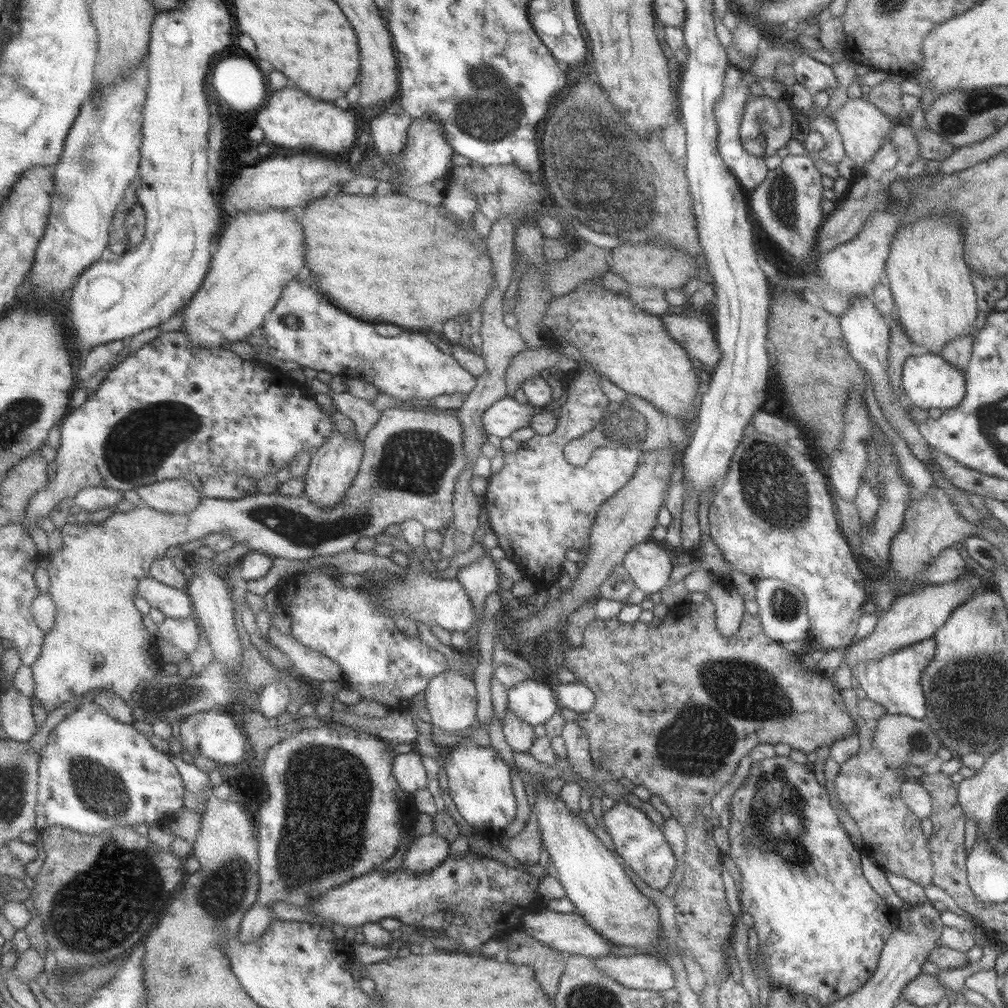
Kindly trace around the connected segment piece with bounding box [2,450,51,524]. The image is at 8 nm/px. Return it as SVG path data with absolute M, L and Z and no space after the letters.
M41 450L24 458L22 464L10 470L3 484L5 497L2 506L11 512L11 523L23 524L30 498L50 484L50 470L50 462Z

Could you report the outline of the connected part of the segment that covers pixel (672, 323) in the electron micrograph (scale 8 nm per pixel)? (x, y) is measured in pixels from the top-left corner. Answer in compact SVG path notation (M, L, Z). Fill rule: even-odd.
M666 313L660 317L668 334L687 350L690 358L700 360L705 369L715 369L721 352L708 321L675 313Z

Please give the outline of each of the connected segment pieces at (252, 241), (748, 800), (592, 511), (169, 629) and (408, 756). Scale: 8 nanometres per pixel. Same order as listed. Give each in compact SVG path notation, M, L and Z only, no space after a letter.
M274 208L274 210L266 211L248 211L245 213L240 213L235 219L228 220L226 228L222 231L222 236L219 239L219 249L215 252L215 257L213 258L213 269L210 271L209 277L206 279L205 285L202 290L198 292L197 296L193 298L193 301L184 308L184 312L187 314L187 325L185 330L190 334L191 339L195 345L200 345L201 347L225 347L226 349L231 349L231 344L238 341L246 341L252 334L258 334L263 332L264 326L267 323L267 318L269 314L278 306L281 301L283 294L287 290L287 286L290 282L296 280L298 274L302 274L302 270L308 266L308 250L306 242L306 230L305 226L302 226L302 221L296 218L294 214L290 216L290 210L282 210L282 208Z
M778 755L774 758L765 758L751 767L751 773L735 790L729 804L729 814L731 825L727 831L731 840L730 856L742 872L740 904L743 911L748 912L753 918L753 924L759 938L760 954L772 980L778 986L788 988L797 995L802 994L806 998L812 997L819 1000L823 1007L830 1006L833 1002L858 990L875 973L886 941L899 927L900 910L893 909L886 904L865 878L861 867L859 849L854 847L850 835L848 835L842 823L838 821L837 811L830 804L828 792L821 777L805 765L796 763L789 756Z
M590 365L579 366L578 370L565 374L562 387L570 393L570 396L567 403L558 410L561 416L558 430L548 436L537 434L528 442L524 442L518 452L505 453L505 467L490 478L486 506L491 514L491 527L499 538L501 548L520 566L525 577L540 588L538 592L548 590L551 584L560 580L564 570L564 560L568 558L566 552L585 550L589 545L590 534L594 528L593 522L596 521L600 506L628 485L634 477L634 472L637 472L636 468L640 466L638 463L640 450L636 447L596 448L584 468L574 466L566 458L565 450L568 445L592 432L598 422L605 417L610 400L602 392L600 384L602 377L603 374Z
M196 614L188 618L167 617L160 624L158 637L178 646L189 656L196 653L202 640L202 628L198 622Z
M410 751L399 754L395 760L394 772L401 787L415 798L420 790L429 786L429 772L421 753Z

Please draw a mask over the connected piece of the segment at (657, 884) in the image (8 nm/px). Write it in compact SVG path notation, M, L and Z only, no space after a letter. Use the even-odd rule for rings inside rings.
M618 799L610 810L603 812L603 819L598 821L598 826L599 832L622 857L632 875L644 880L653 890L664 891L674 875L676 857L664 838L662 829L652 822L646 813L625 800Z

